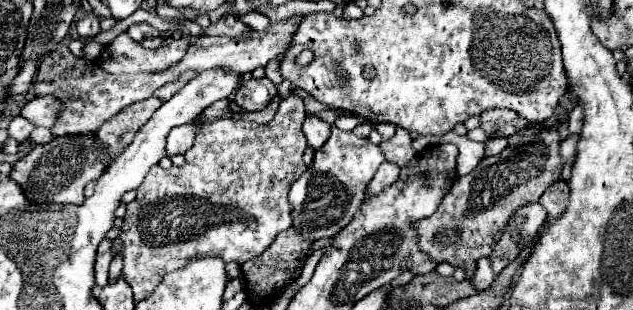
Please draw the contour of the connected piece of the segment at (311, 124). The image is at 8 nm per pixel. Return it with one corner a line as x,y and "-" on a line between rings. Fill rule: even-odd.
308,114
306,120
304,120
304,126
302,126
304,134
306,134
306,140
308,140
308,146
318,150
326,140
328,140
328,134
330,134
330,124
324,122
322,118
314,116
314,114

